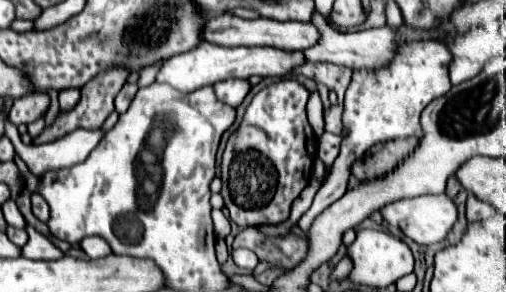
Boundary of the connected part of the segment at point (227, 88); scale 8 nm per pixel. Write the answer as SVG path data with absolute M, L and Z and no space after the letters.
M239 78L215 84L215 92L217 92L219 100L233 106L233 108L237 108L243 102L243 98L247 96L249 90L251 90L249 80L239 80Z

